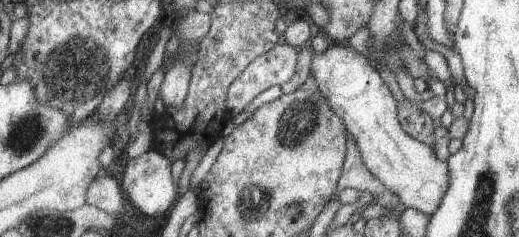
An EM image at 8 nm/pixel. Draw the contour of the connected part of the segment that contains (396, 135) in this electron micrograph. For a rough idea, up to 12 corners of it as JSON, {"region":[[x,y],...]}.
{"region":[[339,44],[312,73],[369,171],[432,216],[450,167],[403,129],[369,58]]}

